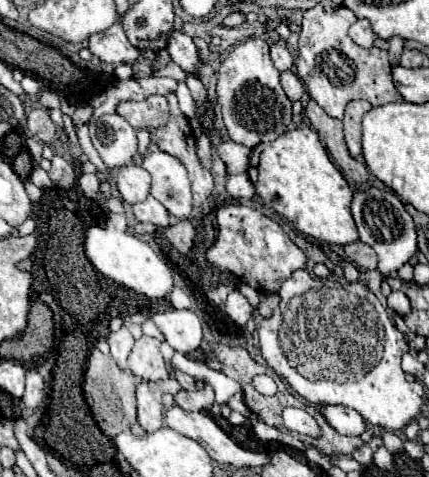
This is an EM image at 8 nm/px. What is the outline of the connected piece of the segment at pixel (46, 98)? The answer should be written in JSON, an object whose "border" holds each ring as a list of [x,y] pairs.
{"border":[[[43,91],[41,97],[39,97],[39,103],[45,107],[45,109],[59,109],[59,95],[55,91]]]}

